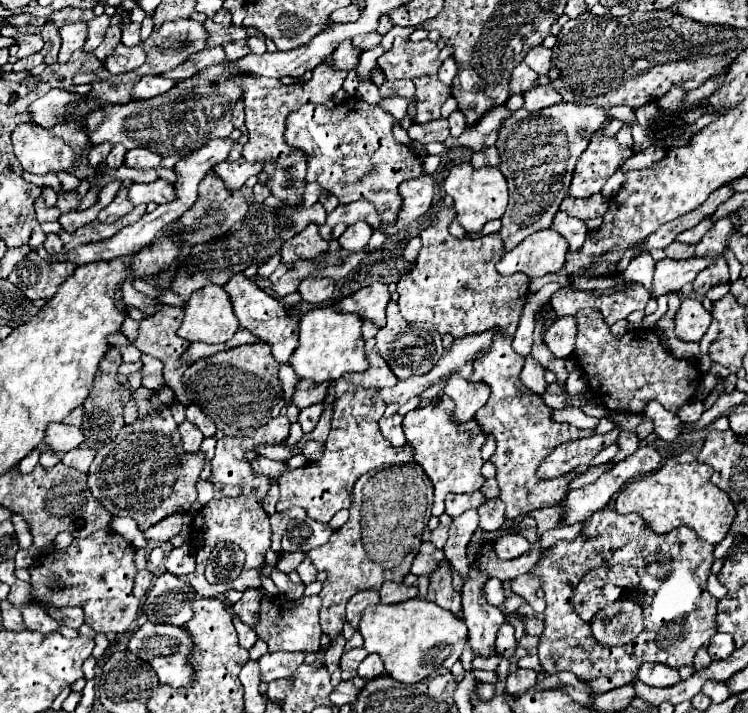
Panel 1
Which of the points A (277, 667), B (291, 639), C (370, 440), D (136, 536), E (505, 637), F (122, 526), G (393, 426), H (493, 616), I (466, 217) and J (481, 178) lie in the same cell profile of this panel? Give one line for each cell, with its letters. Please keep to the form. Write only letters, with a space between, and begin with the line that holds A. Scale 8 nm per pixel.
A
B
C
D F
E
G
H
I J

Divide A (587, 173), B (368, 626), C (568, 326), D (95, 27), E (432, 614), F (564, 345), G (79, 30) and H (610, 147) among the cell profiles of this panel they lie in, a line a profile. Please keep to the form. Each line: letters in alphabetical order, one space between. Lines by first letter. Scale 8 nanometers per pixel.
A H
B E
C F
D
G

